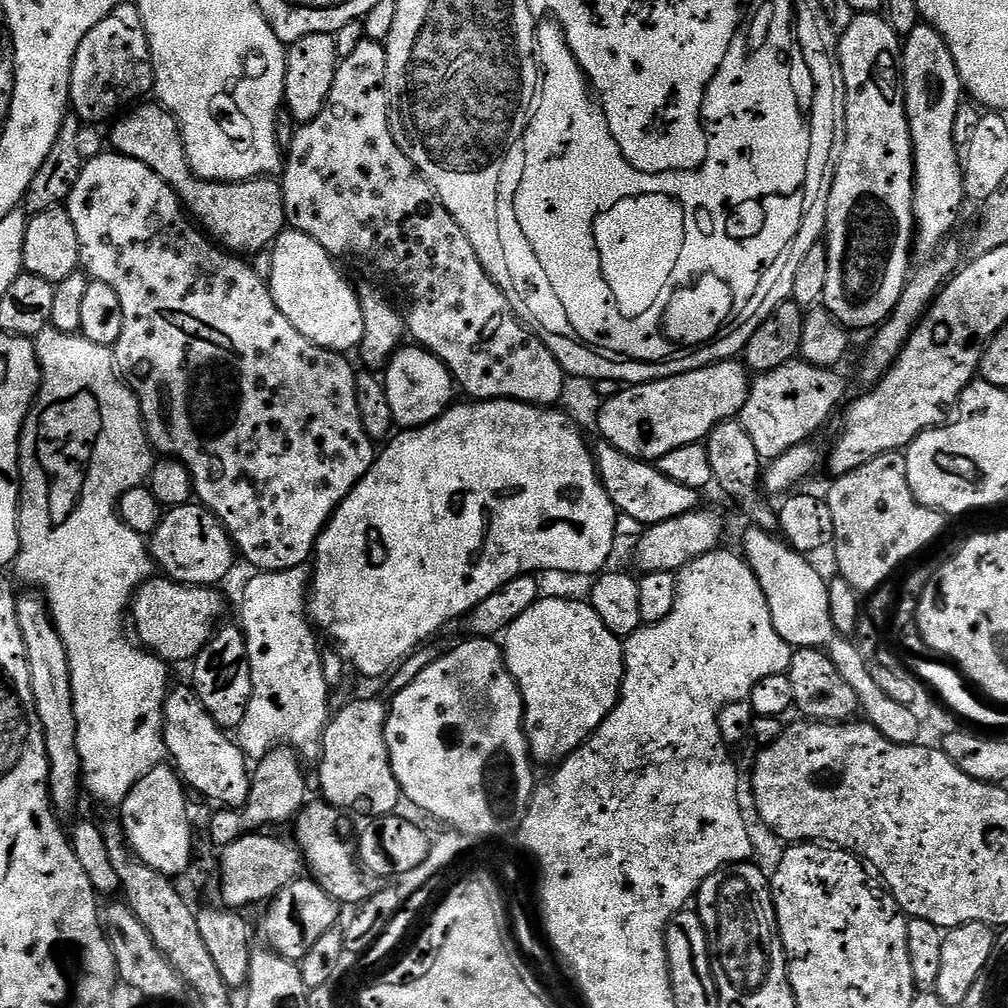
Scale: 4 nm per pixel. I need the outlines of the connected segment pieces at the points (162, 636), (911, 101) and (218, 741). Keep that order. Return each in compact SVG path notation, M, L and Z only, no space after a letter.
M149 578L136 589L130 605L130 620L136 623L135 639L153 656L165 662L191 662L210 642L224 616L224 596L212 586L177 584L167 578Z
M922 22L906 37L902 44L902 75L904 78L904 105L912 135L912 155L916 157L916 235L914 248L924 258L931 258L940 251L942 242L949 239L952 227L960 216L960 207L966 204L963 190L964 170L962 156L956 153L956 119L960 116L960 99L965 99L966 89L960 81L960 68L954 66L950 46L938 30Z
M191 687L169 691L164 703L164 746L180 779L191 791L193 788L198 795L213 800L213 805L243 809L251 790L250 761L237 741L206 714L206 706Z

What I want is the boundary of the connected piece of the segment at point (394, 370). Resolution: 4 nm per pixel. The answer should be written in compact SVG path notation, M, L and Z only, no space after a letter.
M419 346L408 347L397 350L382 372L390 410L394 410L396 424L404 430L433 424L454 403L454 381L448 367L433 352Z

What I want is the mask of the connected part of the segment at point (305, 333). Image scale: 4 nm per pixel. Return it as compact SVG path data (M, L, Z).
M285 230L280 233L280 237L270 246L273 258L273 270L267 280L268 288L272 292L274 302L282 314L286 314L286 319L302 338L310 338L314 346L322 346L331 352L348 354L359 349L364 337L364 319L362 318L362 306L355 287L348 285L348 280L336 269L337 261L310 234L302 234L295 230Z

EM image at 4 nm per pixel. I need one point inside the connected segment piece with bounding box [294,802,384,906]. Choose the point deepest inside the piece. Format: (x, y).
(329, 848)

